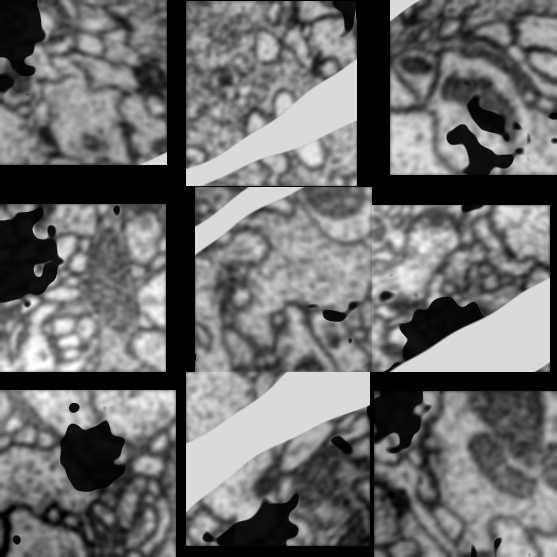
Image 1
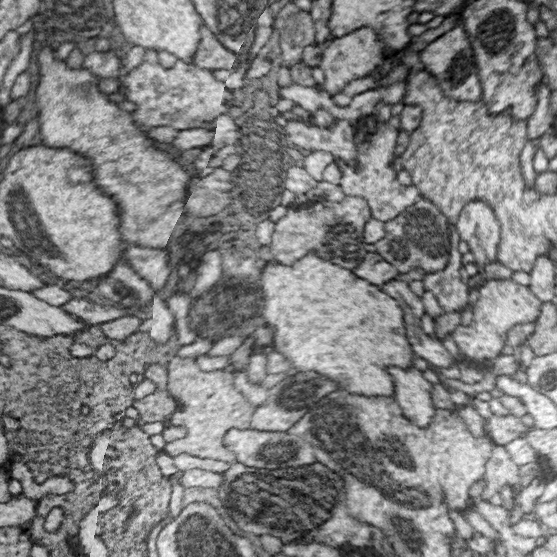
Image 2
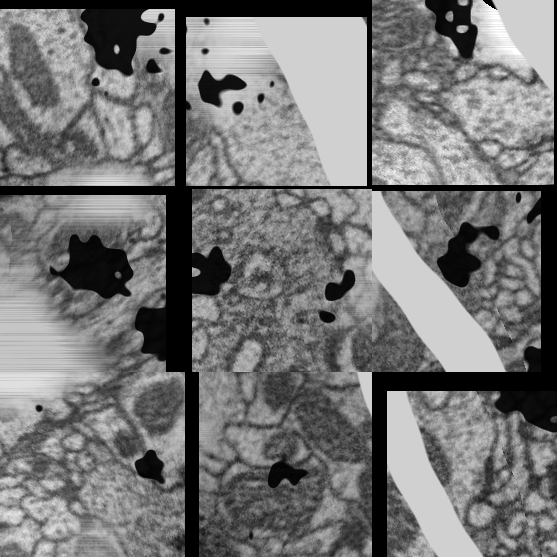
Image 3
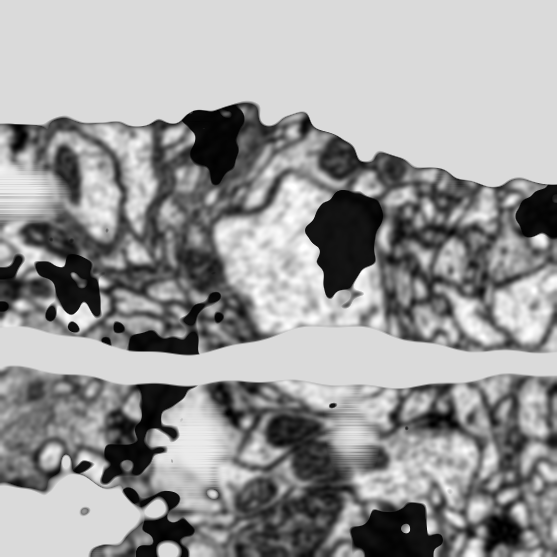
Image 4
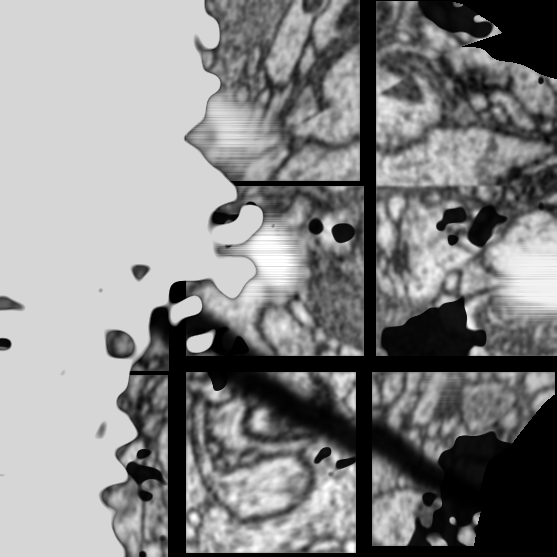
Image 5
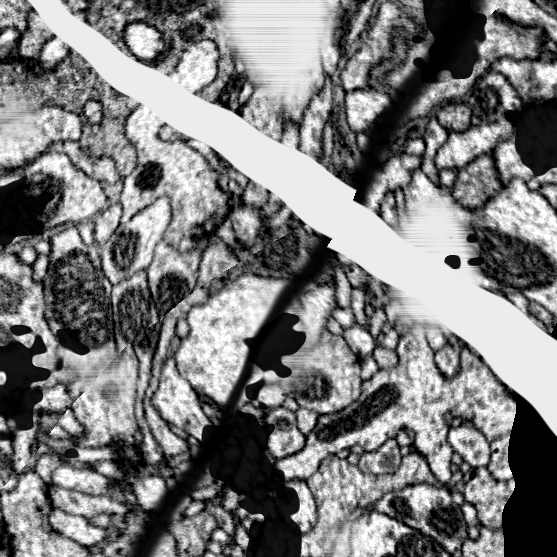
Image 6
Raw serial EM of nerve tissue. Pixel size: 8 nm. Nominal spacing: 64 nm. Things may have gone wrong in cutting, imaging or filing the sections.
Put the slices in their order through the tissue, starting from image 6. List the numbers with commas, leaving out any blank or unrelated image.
6, 4, 5, 2, 3, 1

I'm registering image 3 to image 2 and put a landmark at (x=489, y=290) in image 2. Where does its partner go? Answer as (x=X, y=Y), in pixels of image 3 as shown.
(x=138, y=264)

